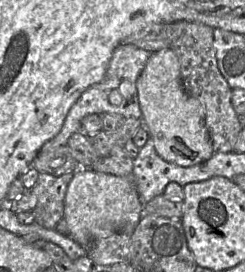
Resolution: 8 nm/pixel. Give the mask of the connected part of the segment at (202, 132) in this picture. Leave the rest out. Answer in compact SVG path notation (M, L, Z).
M165 48L151 54L137 79L137 91L143 124L161 158L183 167L211 158L214 150L205 123L204 108L199 100L183 89L179 59L172 49Z

